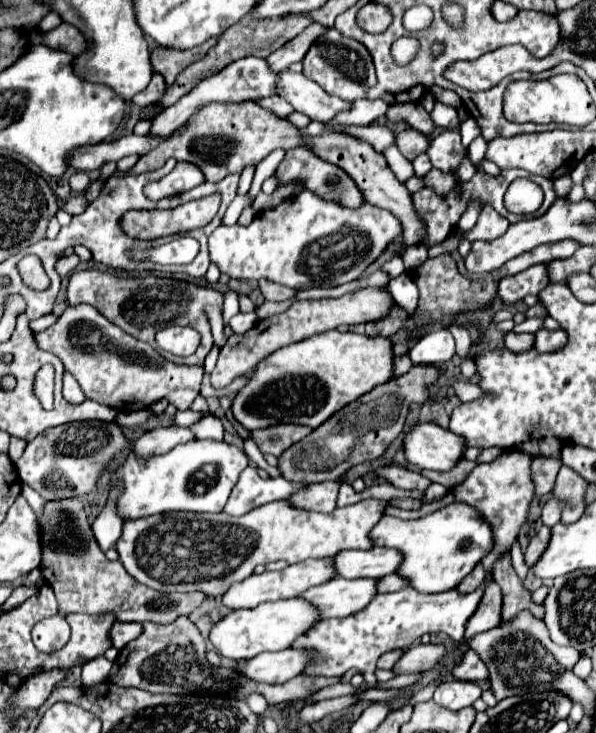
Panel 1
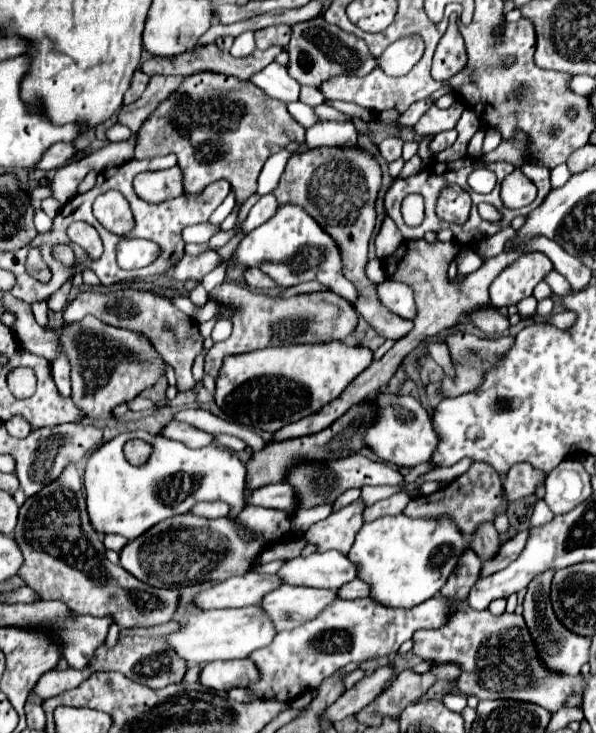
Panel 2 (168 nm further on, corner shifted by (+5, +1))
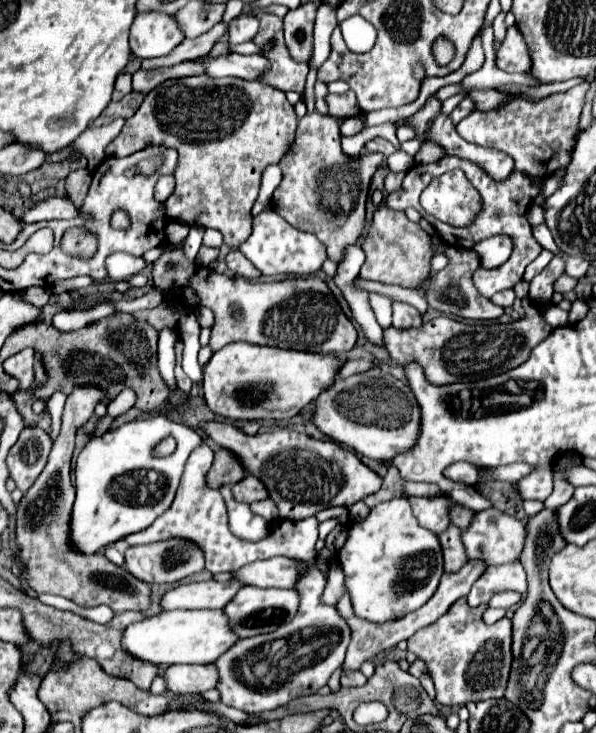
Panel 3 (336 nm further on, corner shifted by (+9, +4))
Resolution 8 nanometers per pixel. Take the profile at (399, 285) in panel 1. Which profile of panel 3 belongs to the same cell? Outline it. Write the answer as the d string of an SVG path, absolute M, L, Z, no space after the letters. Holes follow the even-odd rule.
M394 302L394 328L398 330L406 330L412 326L422 326L422 318L418 314L416 308L412 308L410 304L402 304L402 302Z

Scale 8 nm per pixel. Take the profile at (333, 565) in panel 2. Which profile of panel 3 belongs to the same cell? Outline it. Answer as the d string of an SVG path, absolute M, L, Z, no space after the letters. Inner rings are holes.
M278 556L246 564L244 568L232 572L232 578L244 586L256 586L256 588L294 588L298 576L304 570L306 568L300 562Z

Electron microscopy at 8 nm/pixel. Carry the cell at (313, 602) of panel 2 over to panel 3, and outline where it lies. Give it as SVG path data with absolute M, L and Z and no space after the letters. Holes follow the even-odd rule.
M244 586L242 592L226 604L224 614L230 620L230 626L234 628L234 634L238 638L248 638L248 636L258 636L266 632L274 632L276 628L288 624L298 612L298 592L296 590L278 590L278 588L254 588L254 586Z

